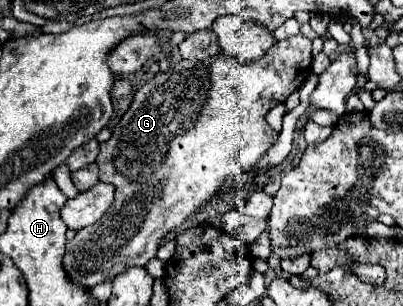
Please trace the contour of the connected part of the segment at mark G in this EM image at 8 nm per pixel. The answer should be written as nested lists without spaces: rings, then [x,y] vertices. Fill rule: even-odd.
[[[299,33],[289,39],[275,41],[263,57],[249,63],[217,53],[207,61],[183,59],[169,71],[147,81],[133,95],[133,101],[115,125],[111,139],[99,145],[101,151],[95,159],[99,181],[115,187],[115,199],[101,221],[79,229],[75,239],[67,241],[65,269],[69,277],[75,283],[93,289],[97,283],[123,273],[125,267],[147,265],[169,231],[183,225],[187,217],[209,203],[229,177],[239,171],[251,171],[265,151],[277,141],[279,133],[271,129],[265,115],[279,103],[285,103],[287,97],[303,85],[311,73],[311,61],[311,41]]]

